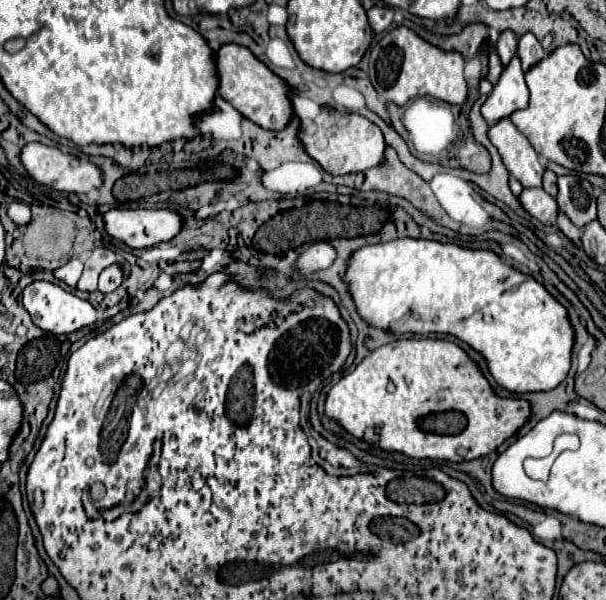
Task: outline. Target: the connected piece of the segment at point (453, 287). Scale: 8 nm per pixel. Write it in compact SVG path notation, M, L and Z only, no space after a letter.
M396 238L396 240L390 240L390 242L370 244L370 246L362 246L362 248L354 250L352 256L348 258L348 266L346 266L346 272L344 272L344 282L348 286L348 292L350 292L350 296L354 300L354 304L356 304L356 312L362 316L362 320L368 322L368 326L374 326L374 328L380 328L380 330L388 330L394 336L408 334L408 332L410 334L436 332L436 334L456 336L458 340L466 342L470 348L474 348L476 352L480 352L486 358L490 376L504 390L518 392L518 394L522 394L522 392L538 392L538 390L552 390L566 378L566 374L570 370L570 354L572 354L574 330L572 330L572 326L568 322L566 308L558 300L554 300L540 282L536 282L532 276L524 276L522 272L516 272L514 268L504 264L492 250L468 250L468 248L460 248L456 244L440 244L440 242L434 242L434 240Z

